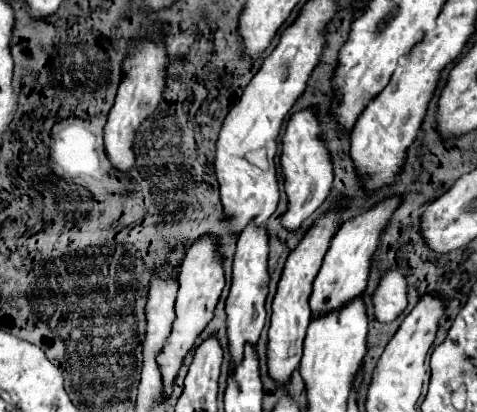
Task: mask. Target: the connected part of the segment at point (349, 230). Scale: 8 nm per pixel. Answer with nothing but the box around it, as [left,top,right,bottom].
[310,198,398,318]

